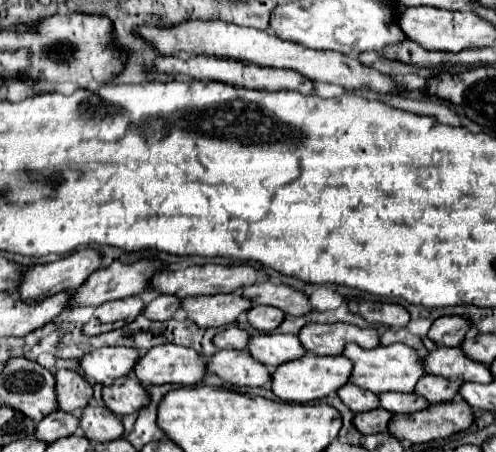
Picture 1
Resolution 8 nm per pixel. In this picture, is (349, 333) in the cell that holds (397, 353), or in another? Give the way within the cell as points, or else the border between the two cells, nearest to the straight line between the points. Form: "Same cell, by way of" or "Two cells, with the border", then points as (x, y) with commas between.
Two cells, with the border (342, 355), (343, 350), (345, 349), (345, 346), (348, 345), (348, 343), (358, 344), (361, 348), (364, 349), (376, 348), (379, 345)

